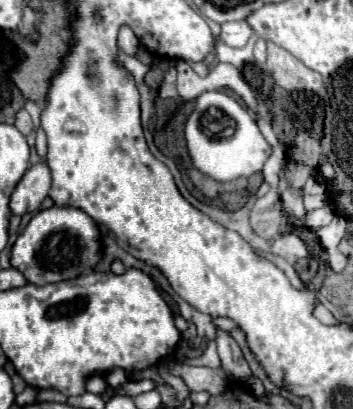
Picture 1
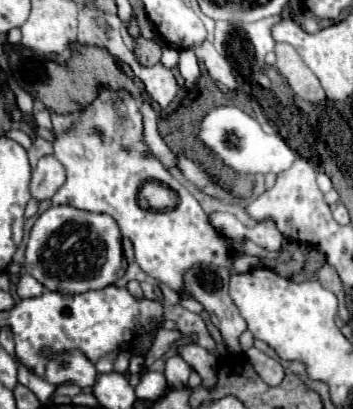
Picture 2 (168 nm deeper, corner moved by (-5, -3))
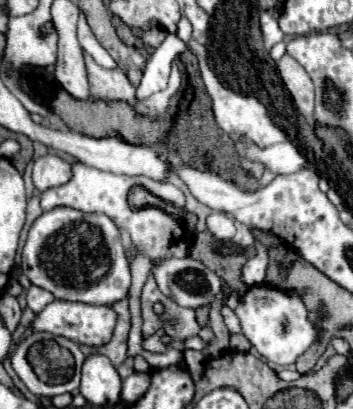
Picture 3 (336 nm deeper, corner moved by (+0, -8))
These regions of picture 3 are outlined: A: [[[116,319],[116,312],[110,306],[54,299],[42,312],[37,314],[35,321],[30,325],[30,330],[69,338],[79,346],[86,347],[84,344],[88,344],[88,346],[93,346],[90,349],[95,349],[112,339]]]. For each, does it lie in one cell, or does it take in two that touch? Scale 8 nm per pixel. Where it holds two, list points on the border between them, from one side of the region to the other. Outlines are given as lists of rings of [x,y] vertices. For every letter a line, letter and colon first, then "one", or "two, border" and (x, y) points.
A: one

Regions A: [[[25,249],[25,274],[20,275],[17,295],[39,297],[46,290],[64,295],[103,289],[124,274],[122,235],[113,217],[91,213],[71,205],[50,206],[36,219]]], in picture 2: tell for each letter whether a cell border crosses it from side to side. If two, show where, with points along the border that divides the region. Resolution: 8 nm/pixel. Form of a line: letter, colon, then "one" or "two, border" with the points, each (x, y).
A: two, border (25, 273), (31, 274), (46, 289)

